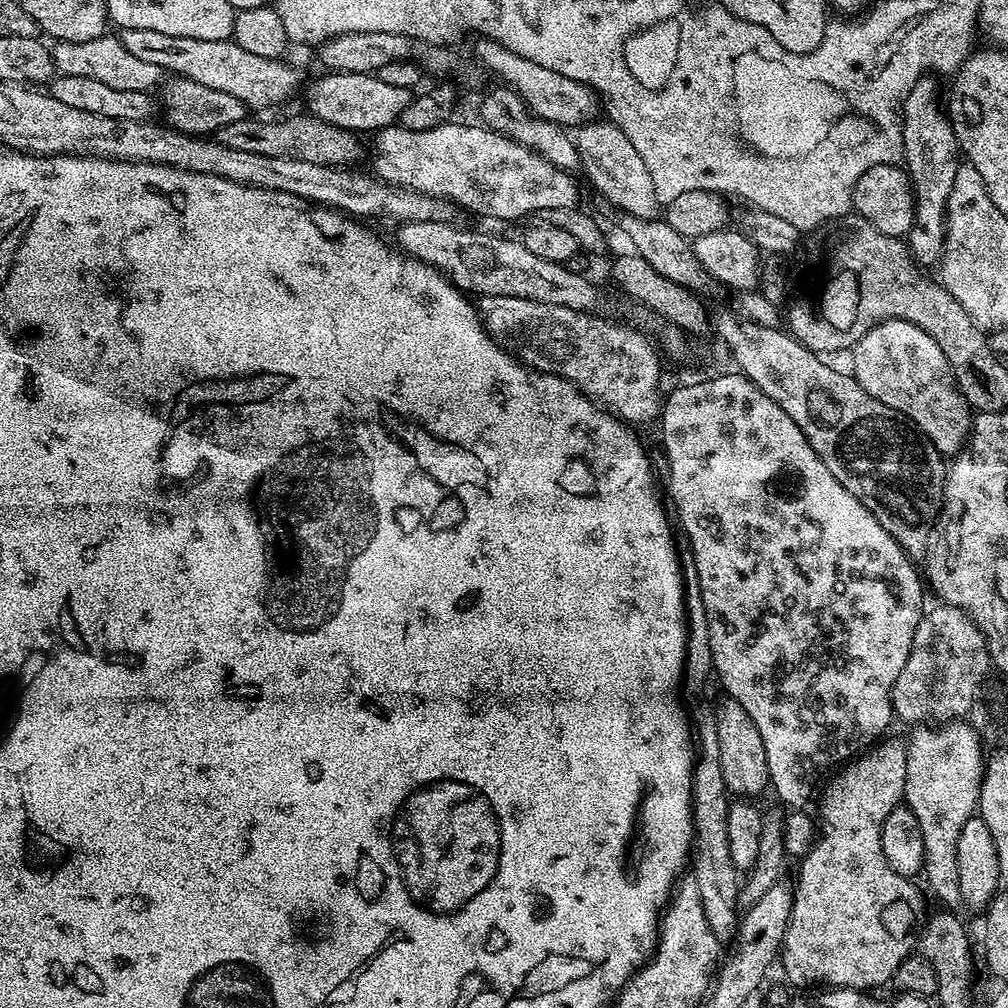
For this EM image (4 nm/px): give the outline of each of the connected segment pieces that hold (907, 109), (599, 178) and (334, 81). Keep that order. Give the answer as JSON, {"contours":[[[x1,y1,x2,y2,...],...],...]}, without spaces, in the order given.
{"contours":[[[932,74,921,76,910,90,904,103,903,163,916,198,916,222,909,230,906,243,916,263,925,270,932,270,944,258,944,230,948,215,948,199,954,186,954,174,962,163,960,143,954,134,954,126,942,103,940,88]],[[595,120,581,125,575,133,576,151,579,154,581,171,585,172,591,184,621,213,643,220,657,219,662,210,661,203,656,198,654,183,648,169,638,151,630,143,624,131,613,121]],[[334,72,316,80,308,88,307,111,333,126,344,127,357,134,375,134,381,128,393,127,401,119,410,101,409,89,389,86,371,72]]]}

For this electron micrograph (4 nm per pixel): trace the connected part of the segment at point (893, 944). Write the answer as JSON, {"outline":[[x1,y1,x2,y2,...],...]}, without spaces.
{"outline":[[881,739,868,751,849,760,831,777,833,780,825,788,823,785,819,797,821,820,820,824,818,820,818,835,799,861,800,869,794,883,794,906,784,935,784,947,778,957,779,963,784,963,789,985,816,984,812,986,876,990,872,988,895,977,900,964,909,959,917,947,918,933,926,916,924,900,912,885,913,881,890,866,882,850,884,819,895,808,901,807,906,786,905,741,888,739]]}

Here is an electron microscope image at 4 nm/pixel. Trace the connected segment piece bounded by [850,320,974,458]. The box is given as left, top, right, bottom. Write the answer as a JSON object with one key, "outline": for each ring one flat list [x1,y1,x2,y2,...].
{"outline":[[887,320,870,329,856,343,855,348,851,349,850,356,852,356,851,375,855,376,856,381,868,394,878,398,878,402,886,402,886,406,901,412,945,457,955,457,956,453,963,449,972,430,974,412,952,376,948,357,942,354,942,350,938,350,938,342,934,342,930,334,905,320]]}

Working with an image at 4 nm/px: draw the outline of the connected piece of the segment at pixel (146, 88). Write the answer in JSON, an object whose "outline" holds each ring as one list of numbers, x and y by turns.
{"outline":[[114,34,90,38,90,42,57,40,51,45,50,51,53,69,59,75,94,78,97,82,106,82,106,86,114,86,114,90,151,93,161,87,166,76,164,69,153,66,150,62,141,62,134,54,130,54,130,50,126,50,126,46,122,46,119,37]]}

